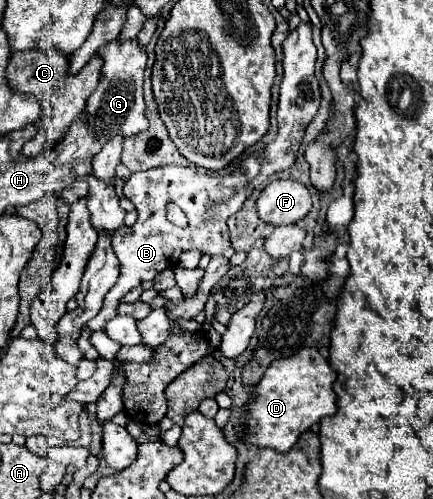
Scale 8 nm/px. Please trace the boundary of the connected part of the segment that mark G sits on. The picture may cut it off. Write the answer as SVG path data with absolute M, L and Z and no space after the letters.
M112 41L108 45L100 47L102 57L102 69L100 69L100 83L94 95L90 95L88 105L84 109L86 113L86 125L92 135L98 137L100 143L106 143L108 139L122 135L122 137L134 137L148 129L148 119L144 115L146 105L142 99L142 85L144 85L144 67L146 67L146 53L142 47L138 47L136 41L128 41L128 45L120 45L118 41Z

